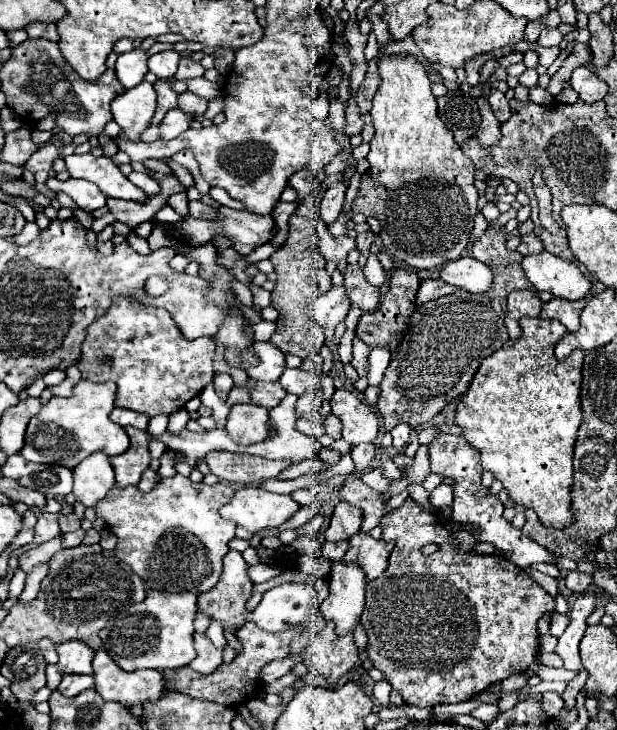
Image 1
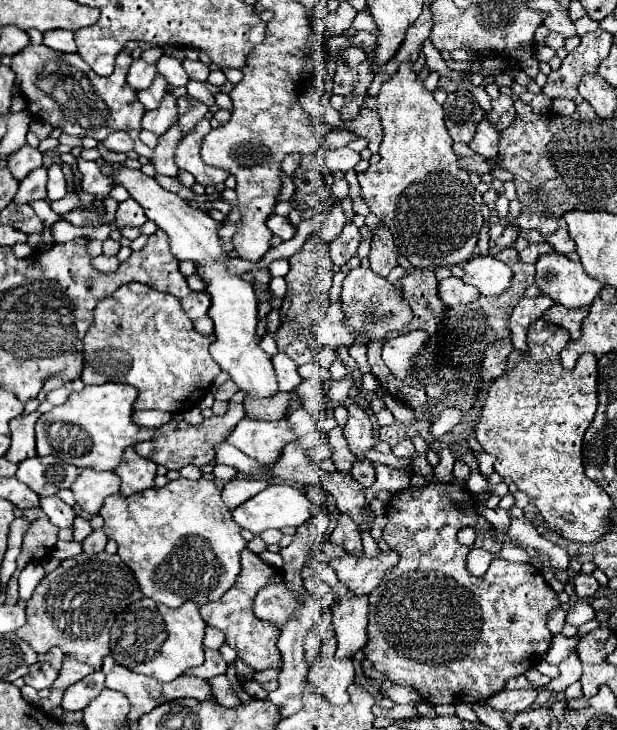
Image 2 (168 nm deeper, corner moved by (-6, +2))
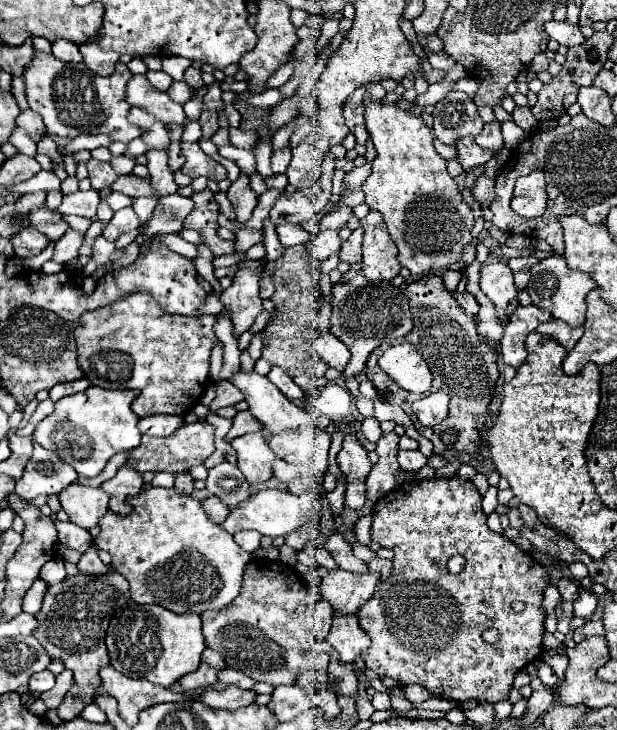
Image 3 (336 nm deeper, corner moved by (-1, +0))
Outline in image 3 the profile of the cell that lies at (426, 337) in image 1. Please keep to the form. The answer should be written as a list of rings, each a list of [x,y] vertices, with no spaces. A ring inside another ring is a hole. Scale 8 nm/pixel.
[[[387,433],[377,441],[379,461],[373,465],[373,469],[367,477],[367,483],[365,483],[365,487],[367,487],[365,495],[367,495],[369,503],[375,503],[389,491],[393,491],[397,485],[397,479],[395,479],[395,473],[399,471],[397,443],[399,443],[399,437],[395,433]]]

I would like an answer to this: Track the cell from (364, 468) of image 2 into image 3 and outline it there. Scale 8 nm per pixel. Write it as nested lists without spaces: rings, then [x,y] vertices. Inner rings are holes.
[[[347,483],[347,489],[345,489],[345,507],[347,509],[361,509],[363,503],[365,503],[365,483]]]

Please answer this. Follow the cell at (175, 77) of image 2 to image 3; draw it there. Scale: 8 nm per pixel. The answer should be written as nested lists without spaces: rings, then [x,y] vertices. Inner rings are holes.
[[[173,81],[171,89],[169,89],[167,93],[169,93],[169,97],[171,97],[175,103],[179,103],[179,105],[187,103],[187,101],[193,97],[193,91],[189,89],[189,85],[187,85],[185,81]]]

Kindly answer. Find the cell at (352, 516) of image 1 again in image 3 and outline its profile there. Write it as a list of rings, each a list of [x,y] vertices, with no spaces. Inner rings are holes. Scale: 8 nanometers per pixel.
[[[333,533],[333,535],[327,539],[325,547],[327,547],[329,553],[333,555],[333,559],[337,561],[339,569],[353,571],[353,573],[367,573],[367,571],[369,571],[367,565],[365,565],[361,559],[353,557],[351,545],[345,541],[345,537],[343,537],[341,533]]]

